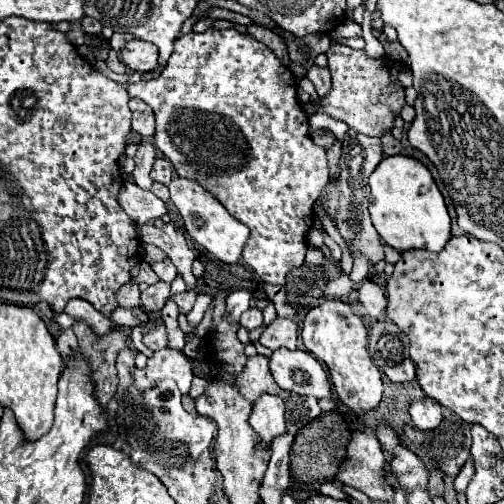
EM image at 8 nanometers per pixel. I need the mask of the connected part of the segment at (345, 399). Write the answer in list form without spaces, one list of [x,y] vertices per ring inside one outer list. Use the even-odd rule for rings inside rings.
[[[324,299],[320,305],[308,309],[306,317],[304,317],[304,325],[302,325],[302,333],[300,333],[304,347],[328,367],[330,373],[330,381],[334,385],[334,391],[340,395],[342,403],[346,403],[352,411],[360,413],[360,411],[370,411],[374,409],[380,399],[382,399],[382,375],[374,363],[374,359],[368,353],[368,327],[362,321],[362,317],[352,313],[350,303],[340,301],[340,299]]]

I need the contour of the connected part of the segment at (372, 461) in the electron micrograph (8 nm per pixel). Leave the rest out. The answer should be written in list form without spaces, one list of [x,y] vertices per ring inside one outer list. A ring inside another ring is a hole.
[[[372,431],[352,433],[338,479],[348,487],[366,493],[370,499],[394,499],[394,487],[386,483],[386,457]]]

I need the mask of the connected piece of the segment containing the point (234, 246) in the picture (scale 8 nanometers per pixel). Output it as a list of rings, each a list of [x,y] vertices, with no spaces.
[[[176,177],[170,181],[168,189],[170,189],[170,201],[176,205],[176,209],[180,211],[180,215],[184,219],[186,233],[198,245],[206,247],[216,259],[220,259],[224,263],[238,263],[242,259],[242,251],[248,243],[250,229],[246,229],[240,221],[230,217],[230,213],[222,207],[222,203],[196,181]]]

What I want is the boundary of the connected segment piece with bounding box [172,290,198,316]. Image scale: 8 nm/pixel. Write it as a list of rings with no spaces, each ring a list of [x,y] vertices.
[[[195,290],[184,291],[172,297],[172,300],[177,304],[179,313],[188,315],[194,306],[197,298],[197,292]]]

